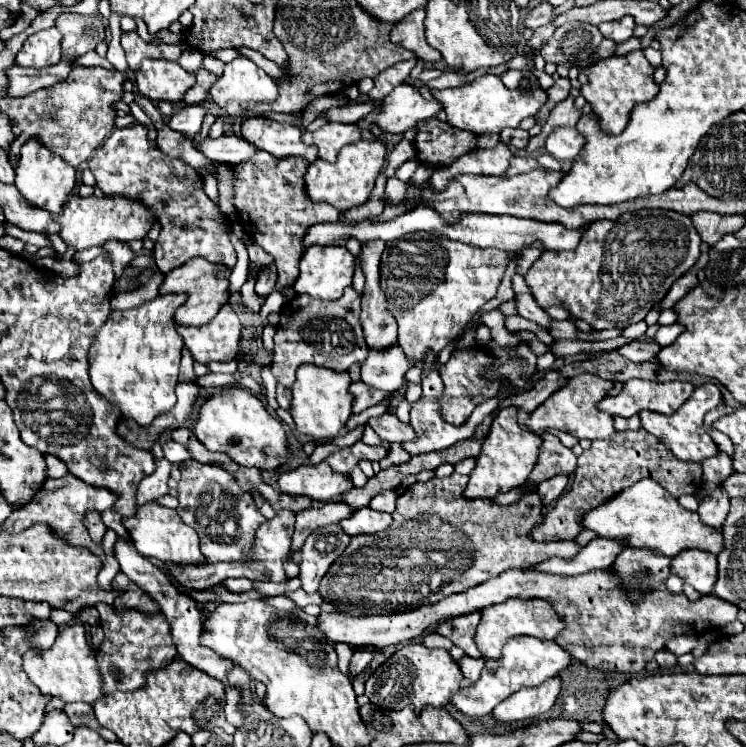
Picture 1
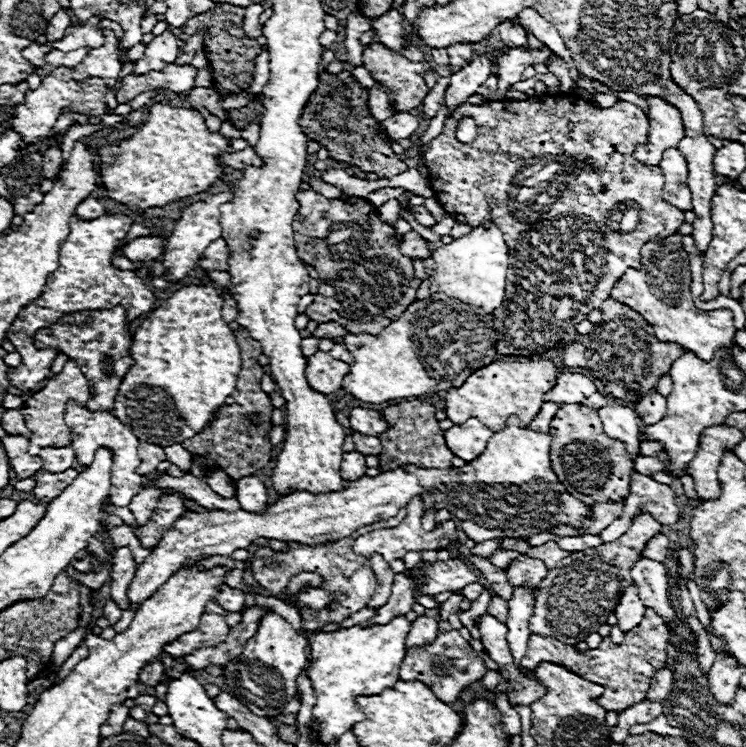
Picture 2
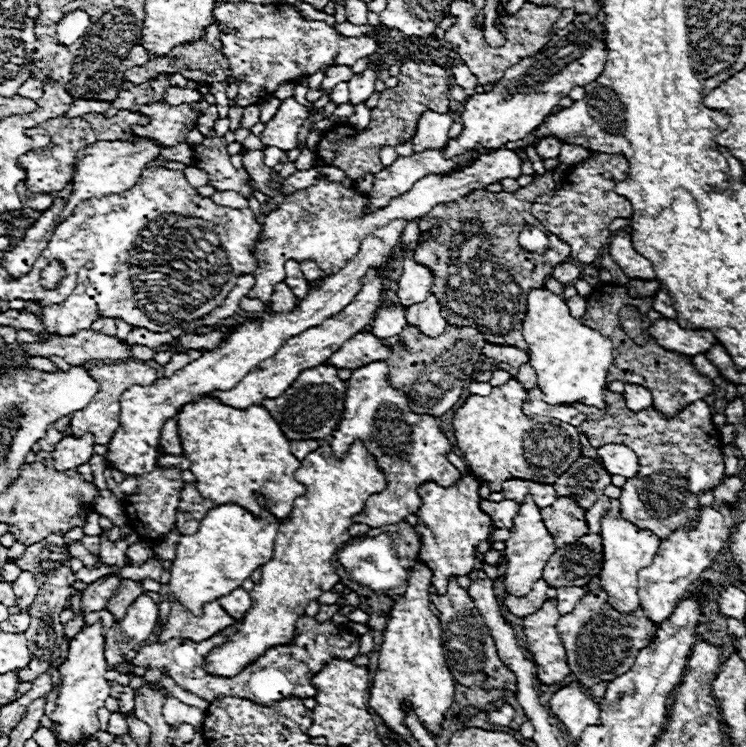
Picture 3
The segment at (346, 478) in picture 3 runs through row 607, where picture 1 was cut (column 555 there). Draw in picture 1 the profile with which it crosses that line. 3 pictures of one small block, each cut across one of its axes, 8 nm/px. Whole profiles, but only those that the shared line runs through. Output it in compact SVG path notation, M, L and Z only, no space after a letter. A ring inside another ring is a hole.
M664 210L624 212L618 220L592 222L576 250L556 252L546 250L526 272L524 280L540 308L562 306L572 320L584 320L592 330L628 328L644 316L666 296L670 286L684 276L700 256L700 236L692 226L690 216Z

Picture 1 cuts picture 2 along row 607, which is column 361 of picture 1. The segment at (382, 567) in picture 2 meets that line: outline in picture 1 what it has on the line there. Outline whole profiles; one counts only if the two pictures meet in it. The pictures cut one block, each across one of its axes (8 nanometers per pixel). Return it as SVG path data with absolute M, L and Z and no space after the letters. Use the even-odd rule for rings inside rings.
M394 344L388 352L370 352L368 360L362 364L360 380L370 388L378 388L384 392L398 390L404 384L404 374L412 364L406 360L404 352Z

